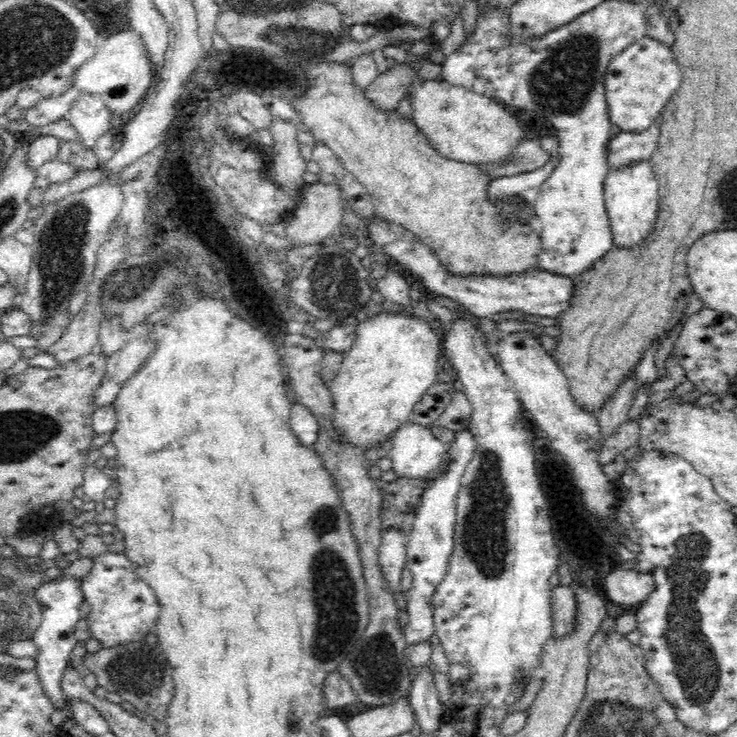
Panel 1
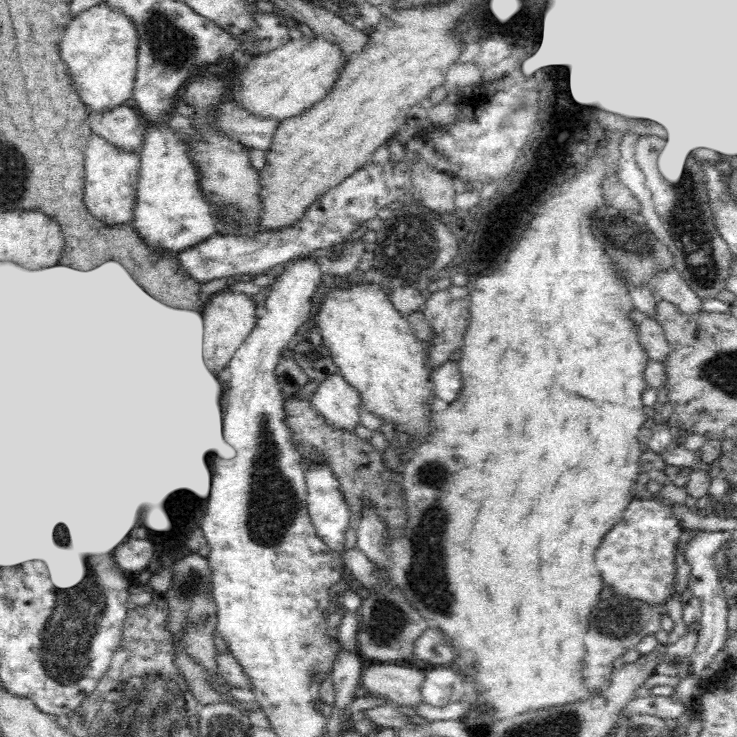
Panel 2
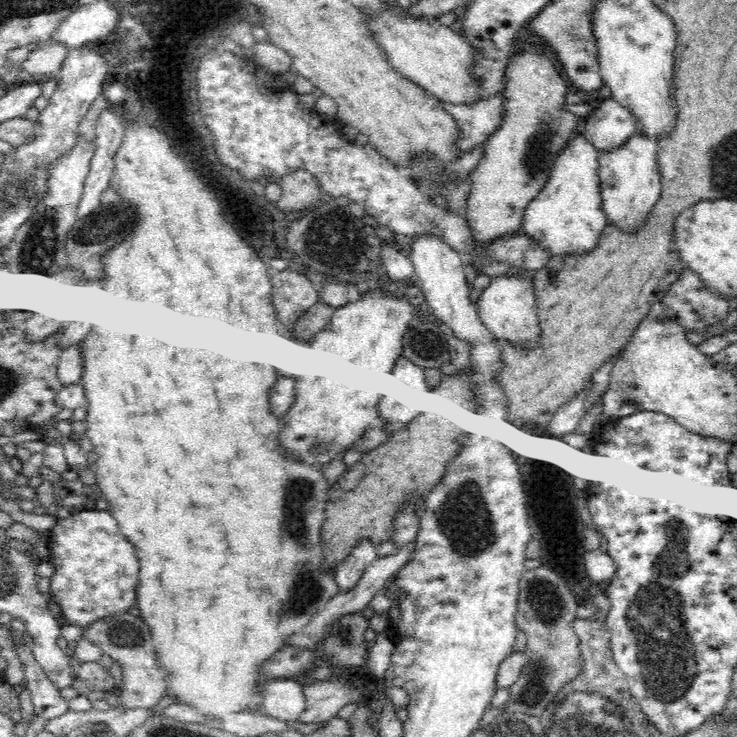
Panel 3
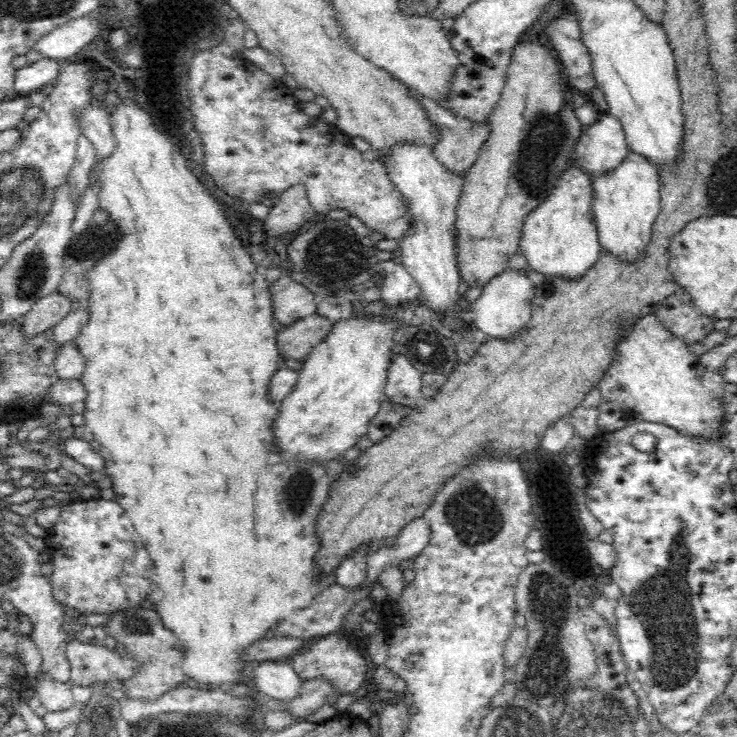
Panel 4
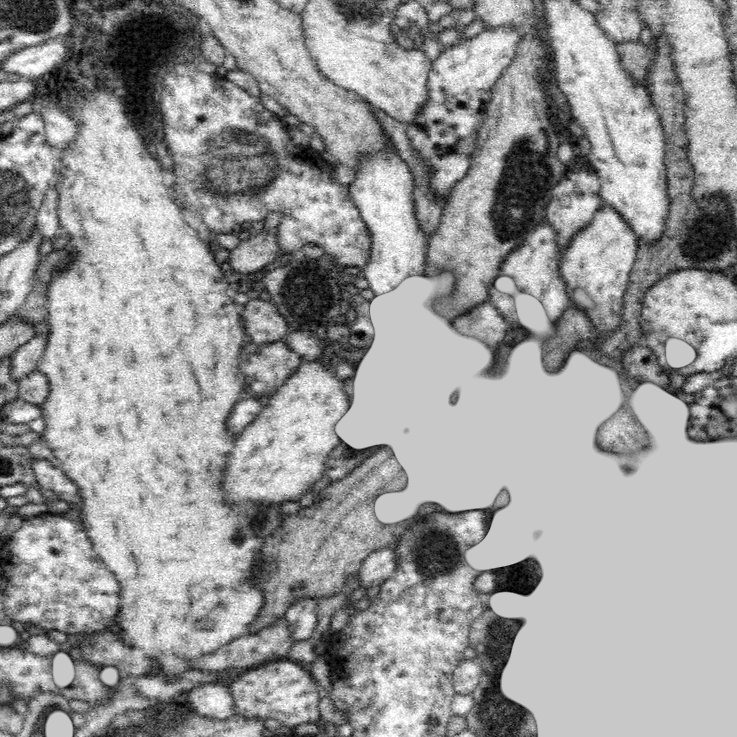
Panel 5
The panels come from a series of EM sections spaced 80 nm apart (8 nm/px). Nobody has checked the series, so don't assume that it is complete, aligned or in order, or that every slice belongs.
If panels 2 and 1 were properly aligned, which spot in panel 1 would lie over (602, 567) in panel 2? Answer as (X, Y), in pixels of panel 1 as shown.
(159, 619)

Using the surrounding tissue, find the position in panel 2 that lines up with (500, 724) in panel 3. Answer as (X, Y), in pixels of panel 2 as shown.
(233, 714)

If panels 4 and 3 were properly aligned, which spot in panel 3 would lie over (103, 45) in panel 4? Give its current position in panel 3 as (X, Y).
(105, 38)

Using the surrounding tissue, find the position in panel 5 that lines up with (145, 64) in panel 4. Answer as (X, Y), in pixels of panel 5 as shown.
(127, 85)

